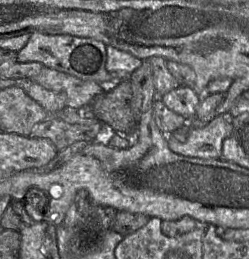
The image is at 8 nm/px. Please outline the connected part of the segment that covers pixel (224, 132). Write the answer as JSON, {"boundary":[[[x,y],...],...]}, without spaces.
{"boundary":[[[229,115],[218,116],[205,125],[167,135],[167,143],[176,154],[201,159],[221,159],[223,141],[232,133]]]}

